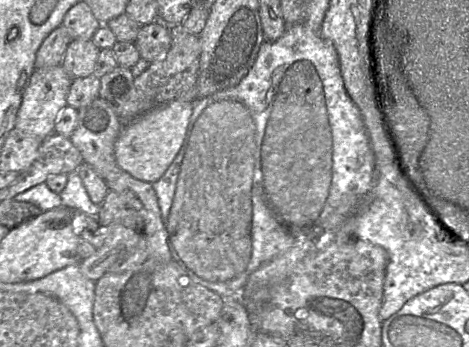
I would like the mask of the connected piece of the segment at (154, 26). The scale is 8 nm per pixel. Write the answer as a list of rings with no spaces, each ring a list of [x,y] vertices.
[[[161,20],[141,26],[135,44],[142,59],[150,63],[160,60],[172,44],[170,26]]]

